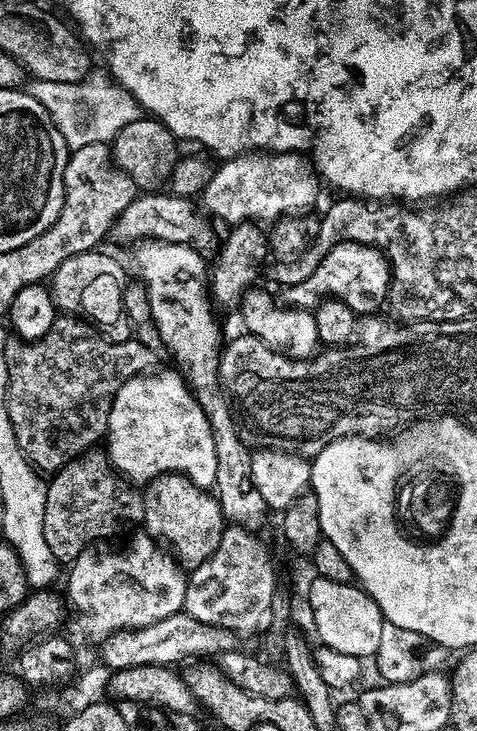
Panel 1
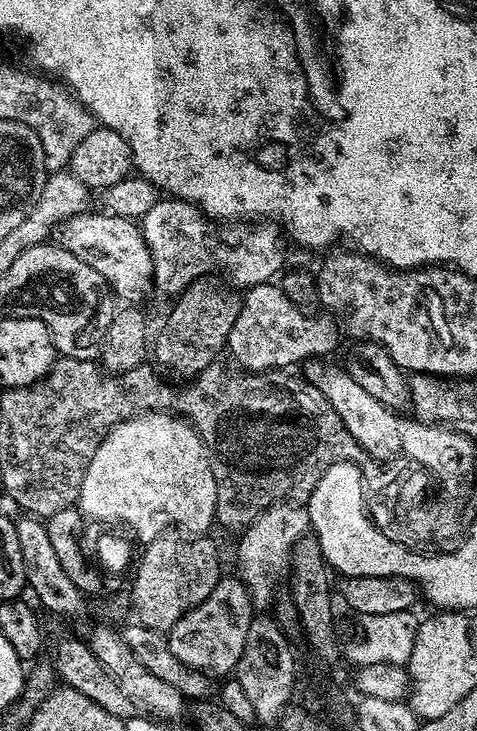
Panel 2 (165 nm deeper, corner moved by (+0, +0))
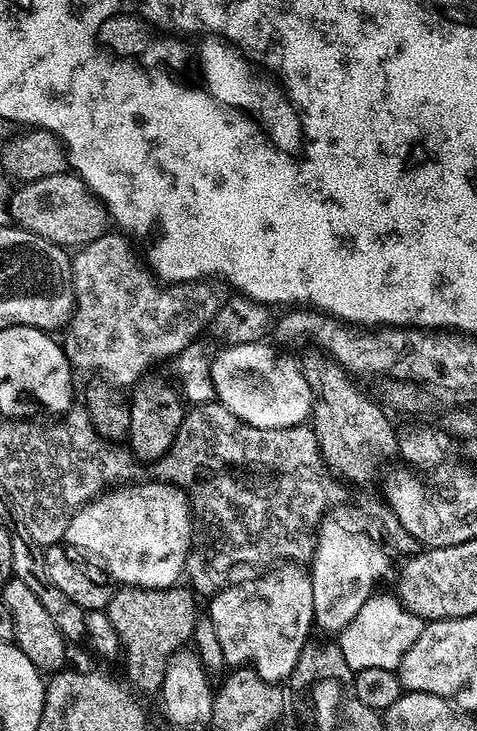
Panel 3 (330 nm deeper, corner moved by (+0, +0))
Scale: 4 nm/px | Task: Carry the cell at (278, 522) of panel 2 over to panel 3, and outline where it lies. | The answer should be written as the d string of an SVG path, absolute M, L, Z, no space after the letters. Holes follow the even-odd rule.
M280 562L269 568L272 569L265 576L221 587L209 599L212 601L208 604L206 616L213 622L218 643L225 655L225 665L250 666L266 682L279 685L292 675L298 654L302 654L304 645L309 643L308 631L314 628L314 586L309 569L299 563Z

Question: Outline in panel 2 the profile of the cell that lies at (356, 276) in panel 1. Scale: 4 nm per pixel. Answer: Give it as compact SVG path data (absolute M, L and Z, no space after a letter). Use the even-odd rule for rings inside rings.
M272 282L249 288L242 297L241 310L230 330L226 347L241 369L252 372L284 370L298 362L300 364L313 358L327 357L326 354L335 350L338 344L338 324L333 315L326 312L319 314L303 312L287 298L279 285Z

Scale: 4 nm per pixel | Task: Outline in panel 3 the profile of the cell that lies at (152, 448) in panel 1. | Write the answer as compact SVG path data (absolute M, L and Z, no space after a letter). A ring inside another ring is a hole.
M128 482L105 490L77 510L66 526L63 543L69 549L81 548L94 559L101 560L117 585L130 588L173 587L179 581L176 579L185 575L188 553L192 550L192 505L187 491L177 484L136 483Z

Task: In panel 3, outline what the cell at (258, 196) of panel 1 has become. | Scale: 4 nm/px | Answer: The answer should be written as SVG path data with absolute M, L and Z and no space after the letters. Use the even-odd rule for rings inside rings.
M109 230L105 236L85 244L72 256L72 290L76 312L72 320L72 336L80 352L73 351L70 359L77 369L93 368L101 372L99 375L105 381L117 386L135 385L155 360L164 360L167 356L175 358L191 344L196 344L196 335L213 323L222 305L219 294L208 282L169 283L164 286L168 288L156 288L157 277L149 271L141 257L140 260L136 257L131 242L127 235Z

